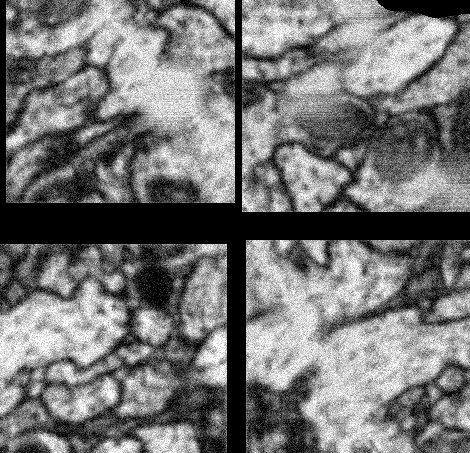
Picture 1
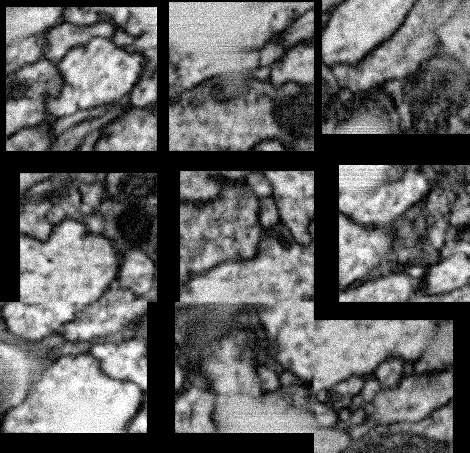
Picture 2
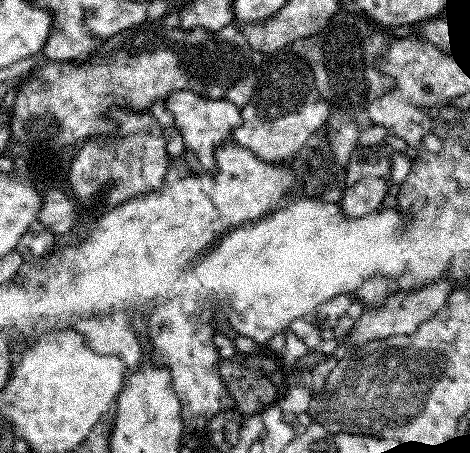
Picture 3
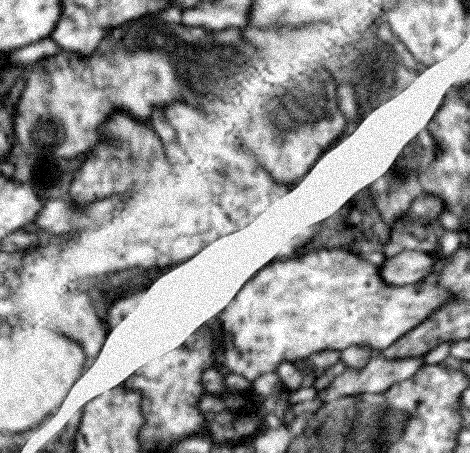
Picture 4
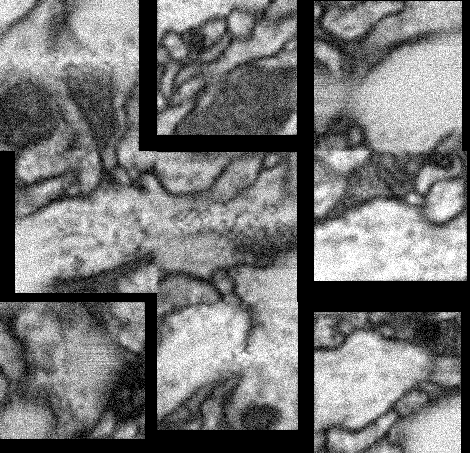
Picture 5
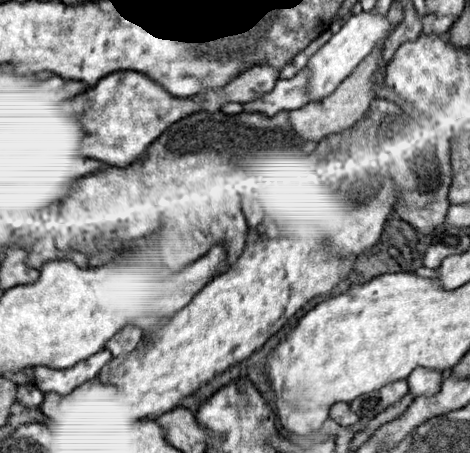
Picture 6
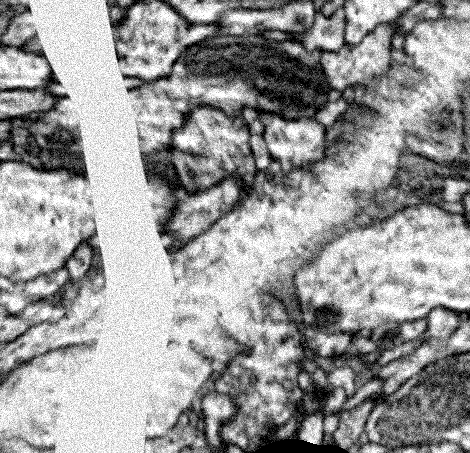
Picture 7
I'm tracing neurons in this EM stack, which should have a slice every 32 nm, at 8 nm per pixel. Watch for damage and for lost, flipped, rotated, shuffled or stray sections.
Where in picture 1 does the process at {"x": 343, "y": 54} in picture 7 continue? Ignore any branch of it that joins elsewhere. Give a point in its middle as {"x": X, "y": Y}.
{"x": 456, "y": 74}

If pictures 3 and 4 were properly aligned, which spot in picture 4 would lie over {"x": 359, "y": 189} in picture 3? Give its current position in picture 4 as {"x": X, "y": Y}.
{"x": 399, "y": 261}

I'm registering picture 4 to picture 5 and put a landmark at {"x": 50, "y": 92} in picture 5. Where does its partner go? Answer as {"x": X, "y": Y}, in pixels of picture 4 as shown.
{"x": 331, "y": 76}

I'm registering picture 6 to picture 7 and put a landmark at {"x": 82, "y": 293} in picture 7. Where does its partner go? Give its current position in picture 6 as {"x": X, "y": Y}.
{"x": 131, "y": 370}

